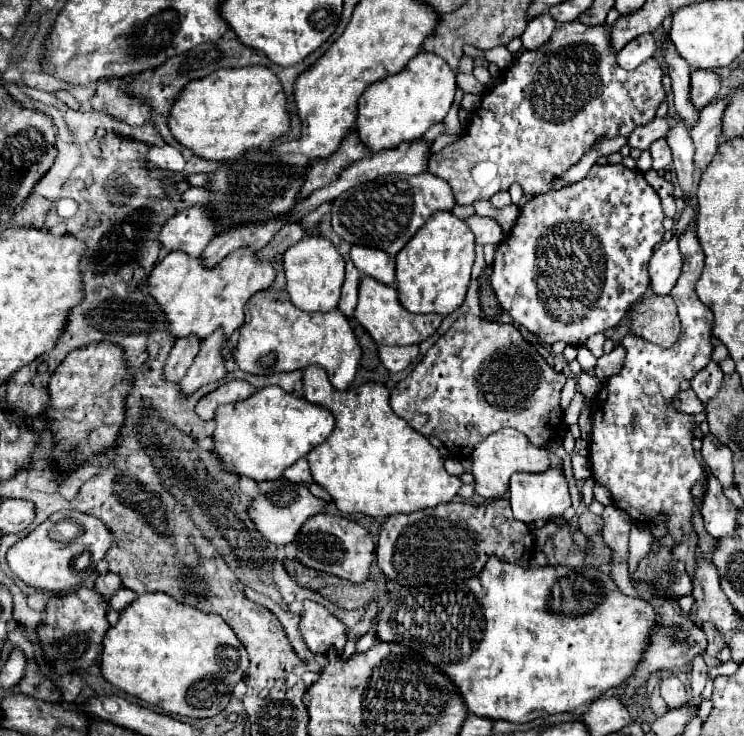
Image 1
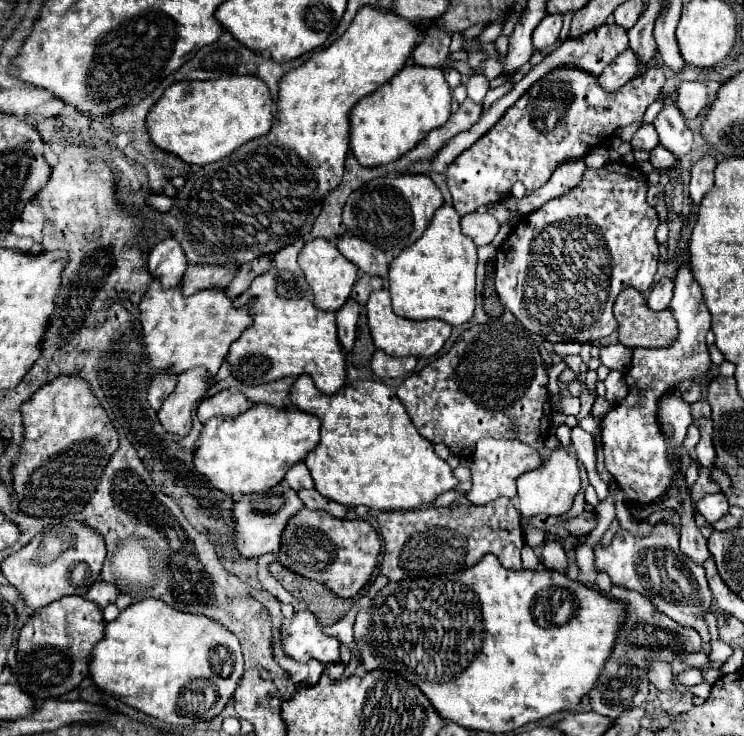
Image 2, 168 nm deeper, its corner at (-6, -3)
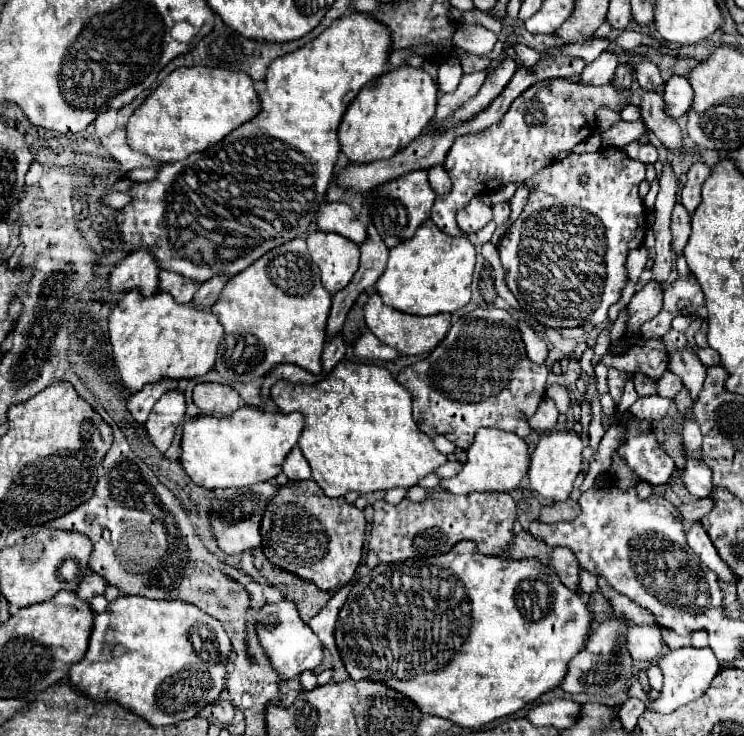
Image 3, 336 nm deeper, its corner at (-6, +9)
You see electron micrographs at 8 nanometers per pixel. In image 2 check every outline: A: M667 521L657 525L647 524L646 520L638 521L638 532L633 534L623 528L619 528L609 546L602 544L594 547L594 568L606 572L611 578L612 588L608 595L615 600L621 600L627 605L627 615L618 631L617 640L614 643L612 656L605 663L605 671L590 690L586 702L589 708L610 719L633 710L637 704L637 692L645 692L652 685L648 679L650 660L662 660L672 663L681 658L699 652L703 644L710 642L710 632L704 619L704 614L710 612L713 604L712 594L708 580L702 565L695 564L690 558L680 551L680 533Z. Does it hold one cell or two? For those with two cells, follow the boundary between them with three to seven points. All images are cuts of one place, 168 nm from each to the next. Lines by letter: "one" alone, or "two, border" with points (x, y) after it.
A: two, border (612, 585), (639, 591), (659, 611), (682, 625), (691, 627), (703, 643)

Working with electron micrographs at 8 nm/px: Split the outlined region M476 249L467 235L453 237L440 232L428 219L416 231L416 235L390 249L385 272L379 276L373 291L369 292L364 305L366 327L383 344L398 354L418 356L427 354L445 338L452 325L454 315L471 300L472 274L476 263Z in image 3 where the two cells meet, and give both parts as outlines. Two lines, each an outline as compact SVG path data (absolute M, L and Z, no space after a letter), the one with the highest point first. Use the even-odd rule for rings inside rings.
M428 219L412 239L390 249L385 272L377 279L373 292L379 294L386 306L405 314L422 317L442 313L455 315L471 300L475 250L467 235L446 235Z
M371 291L365 300L364 319L366 327L374 336L377 336L383 344L393 348L398 354L405 356L418 356L427 354L438 346L445 338L449 327L454 320L454 314L442 313L434 316L415 316L398 312L395 308L386 306L381 300L379 294Z

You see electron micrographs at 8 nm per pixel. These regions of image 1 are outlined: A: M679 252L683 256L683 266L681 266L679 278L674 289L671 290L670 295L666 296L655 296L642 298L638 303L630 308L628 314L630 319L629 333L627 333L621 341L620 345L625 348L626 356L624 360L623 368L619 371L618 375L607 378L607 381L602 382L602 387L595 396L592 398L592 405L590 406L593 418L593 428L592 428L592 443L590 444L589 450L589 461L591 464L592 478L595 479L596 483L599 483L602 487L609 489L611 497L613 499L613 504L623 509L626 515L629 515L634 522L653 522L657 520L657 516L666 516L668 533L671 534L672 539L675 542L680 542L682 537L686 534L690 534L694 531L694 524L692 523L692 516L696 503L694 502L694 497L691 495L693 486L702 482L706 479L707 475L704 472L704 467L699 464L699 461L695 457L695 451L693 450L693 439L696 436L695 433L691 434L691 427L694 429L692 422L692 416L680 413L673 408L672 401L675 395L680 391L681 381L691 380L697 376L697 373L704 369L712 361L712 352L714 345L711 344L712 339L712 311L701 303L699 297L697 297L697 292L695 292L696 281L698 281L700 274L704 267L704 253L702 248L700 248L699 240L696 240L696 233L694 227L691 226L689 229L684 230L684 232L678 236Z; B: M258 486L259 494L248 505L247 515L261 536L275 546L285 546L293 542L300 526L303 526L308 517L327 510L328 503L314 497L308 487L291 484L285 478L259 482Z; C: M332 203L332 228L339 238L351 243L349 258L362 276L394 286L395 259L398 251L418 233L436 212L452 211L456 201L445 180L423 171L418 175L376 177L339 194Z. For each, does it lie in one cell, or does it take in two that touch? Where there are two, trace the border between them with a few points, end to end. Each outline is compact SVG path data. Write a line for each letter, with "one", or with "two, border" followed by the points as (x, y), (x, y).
A: two, border (670, 295), (675, 303), (680, 324), (675, 342), (669, 347), (663, 347), (629, 333)
B: one
C: two, border (351, 245), (362, 244), (364, 246), (371, 246), (393, 256)

